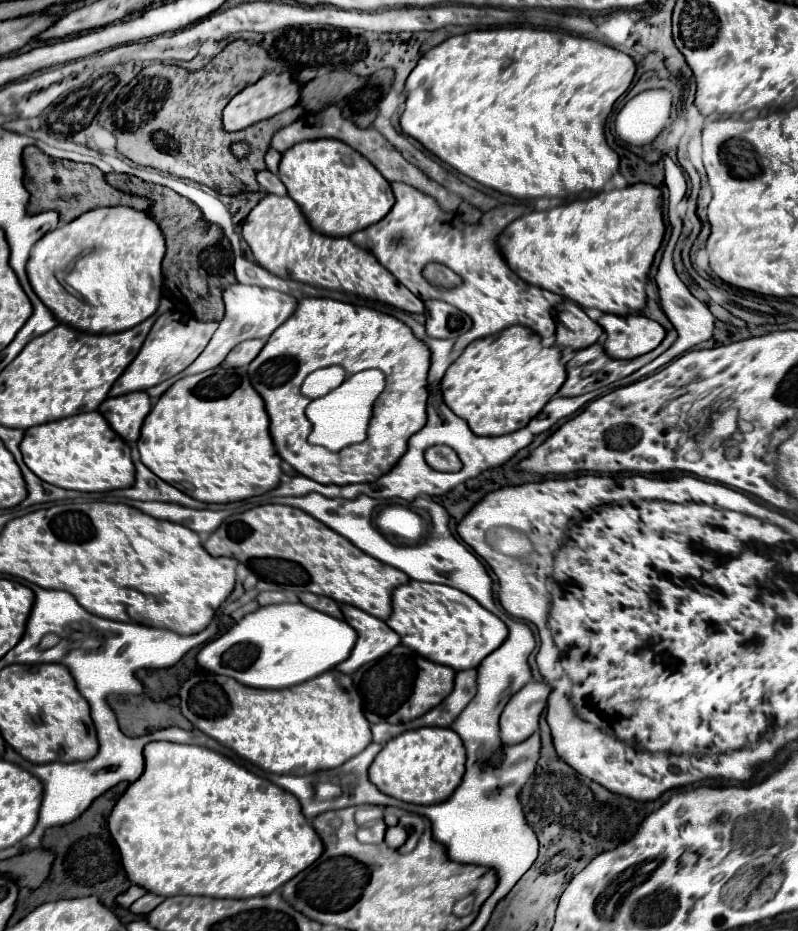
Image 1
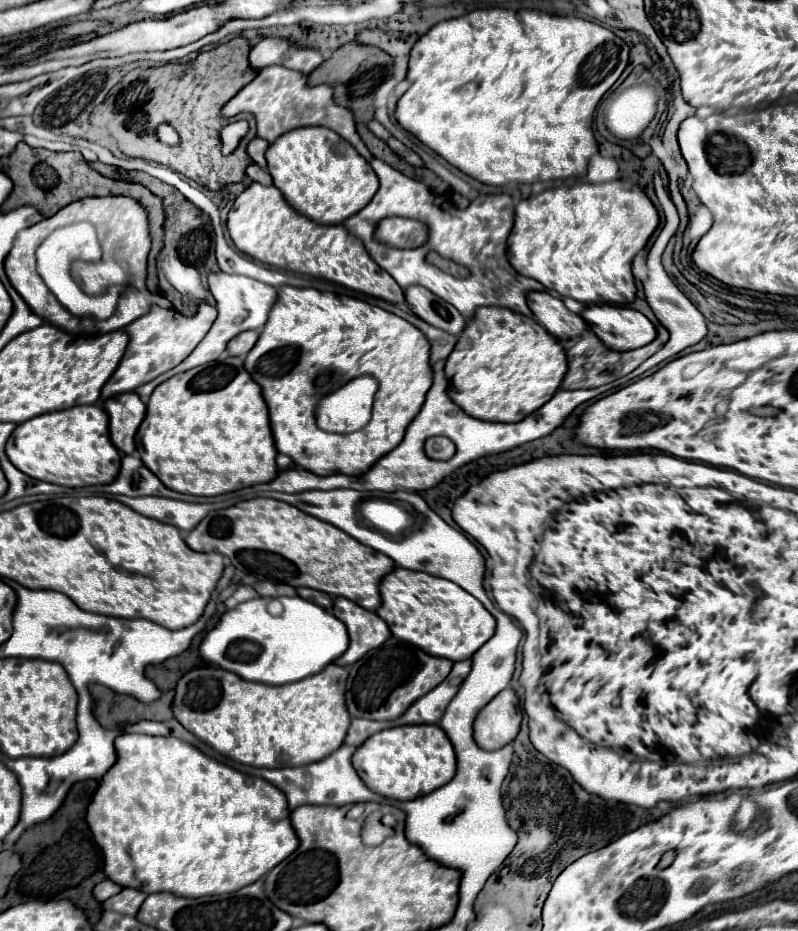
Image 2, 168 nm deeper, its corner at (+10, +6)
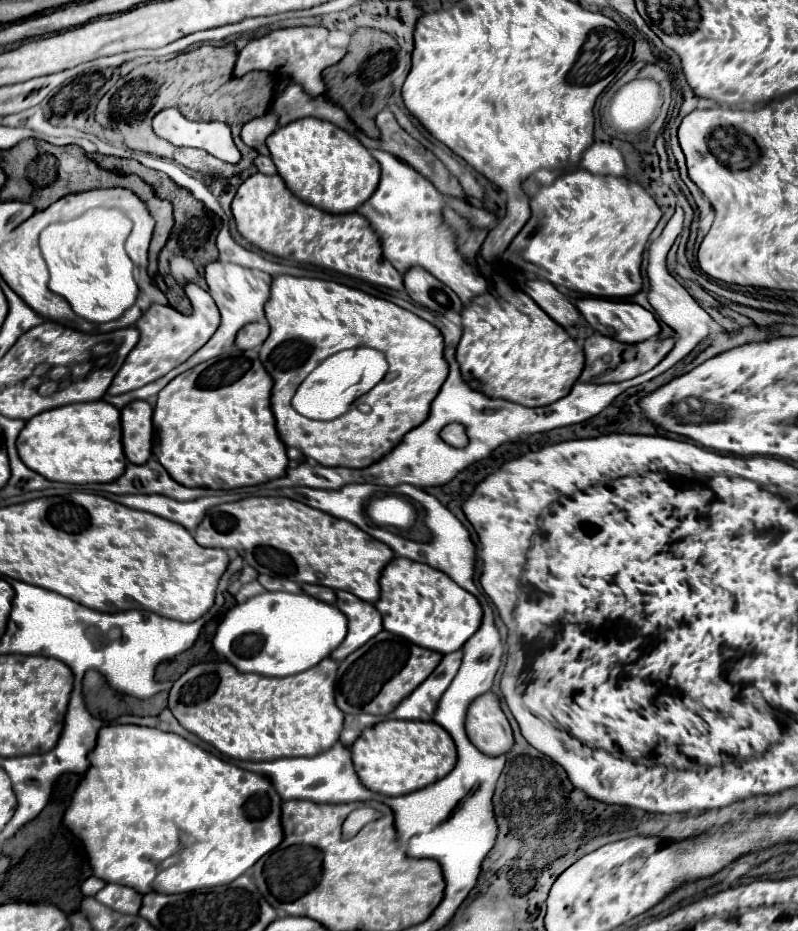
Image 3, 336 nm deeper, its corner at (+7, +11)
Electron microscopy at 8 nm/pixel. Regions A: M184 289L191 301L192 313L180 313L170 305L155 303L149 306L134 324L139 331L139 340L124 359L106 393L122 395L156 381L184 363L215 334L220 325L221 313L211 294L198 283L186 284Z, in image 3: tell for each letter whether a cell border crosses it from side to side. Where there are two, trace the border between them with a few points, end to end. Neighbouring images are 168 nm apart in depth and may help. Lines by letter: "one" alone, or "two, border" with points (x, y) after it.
A: one

